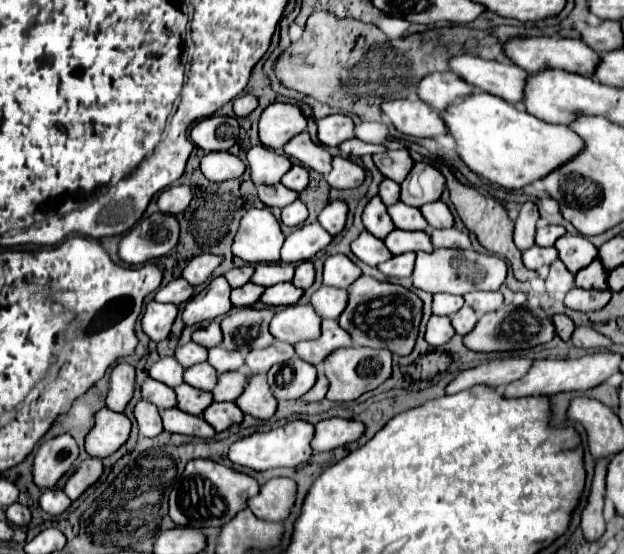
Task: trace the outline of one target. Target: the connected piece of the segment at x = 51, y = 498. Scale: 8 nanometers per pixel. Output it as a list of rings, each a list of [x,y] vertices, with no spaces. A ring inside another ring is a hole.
[[[51,488],[51,490],[45,490],[43,496],[39,498],[39,504],[41,508],[51,514],[51,516],[59,516],[63,514],[69,506],[71,506],[71,500],[67,498],[67,494],[63,490],[57,490],[57,488]]]

